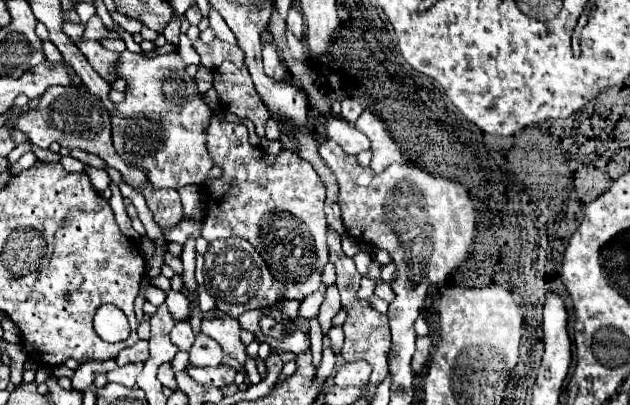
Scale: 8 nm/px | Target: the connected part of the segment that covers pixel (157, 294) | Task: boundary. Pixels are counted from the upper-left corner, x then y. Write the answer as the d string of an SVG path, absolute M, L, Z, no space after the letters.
M149 285L147 291L145 291L145 299L147 299L149 303L153 303L153 305L161 305L161 303L165 303L165 291Z

